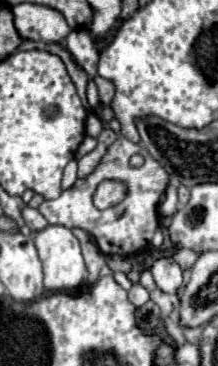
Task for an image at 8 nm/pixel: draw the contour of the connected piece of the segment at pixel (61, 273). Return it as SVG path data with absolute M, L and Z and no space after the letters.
M48 224L44 230L34 232L34 244L44 264L46 290L78 290L82 286L86 266L70 228Z

